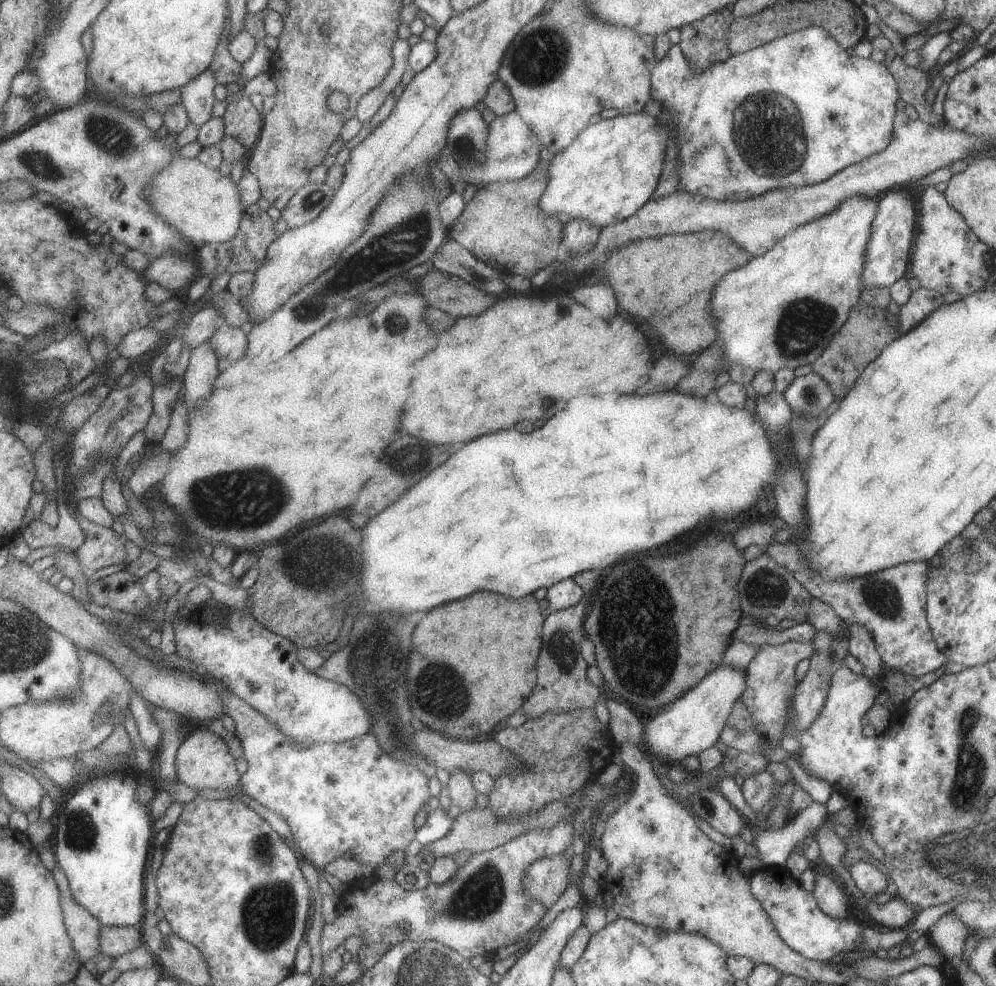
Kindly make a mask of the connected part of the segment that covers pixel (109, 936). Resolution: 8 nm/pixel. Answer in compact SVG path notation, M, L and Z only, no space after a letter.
M103 926L103 955L120 958L145 944L142 926Z

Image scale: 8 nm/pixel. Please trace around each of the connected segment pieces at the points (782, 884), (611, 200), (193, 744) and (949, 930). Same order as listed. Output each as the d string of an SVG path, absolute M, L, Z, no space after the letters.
M762 865L750 875L752 894L770 917L782 940L806 958L828 962L840 952L855 951L862 946L862 927L854 920L836 920L824 914L817 905L813 892L802 889L787 868Z
M639 112L636 114L618 115L613 119L601 119L600 122L591 124L587 129L584 129L583 132L580 133L580 138L578 138L570 148L562 150L560 154L556 154L556 160L552 162L552 166L548 169L550 174L550 188L548 188L548 192L544 194L544 198L542 198L542 202L540 202L542 210L544 210L546 214L550 214L550 216L560 216L566 225L569 221L580 218L580 220L588 220L590 224L594 224L594 226L598 226L600 229L606 228L606 226L612 226L612 224L616 224L616 222L626 220L626 218L630 218L633 214L637 214L638 210L642 209L644 204L653 199L654 190L658 188L658 181L660 180L662 169L664 168L664 154L666 154L667 140L660 136L660 132L658 132L658 128L656 128L656 120L657 118L648 115L646 112Z
M200 730L191 734L180 747L177 756L178 772L180 781L197 789L206 788L216 790L238 789L243 781L243 776L236 766L236 756L225 738L214 734L212 730Z
M952 911L935 923L934 929L929 929L927 932L928 940L944 957L953 962L959 961L968 940L968 928Z

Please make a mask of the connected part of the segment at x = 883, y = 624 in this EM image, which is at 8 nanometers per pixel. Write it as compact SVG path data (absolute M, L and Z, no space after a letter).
M796 541L773 543L765 553L785 566L794 578L818 600L832 606L836 614L848 624L860 624L874 638L878 654L882 657L886 669L891 669L915 677L924 676L938 670L947 658L938 650L933 639L932 629L927 619L927 584L930 578L930 562L916 561L901 563L874 574L858 578L840 578L827 581L808 566L802 558Z

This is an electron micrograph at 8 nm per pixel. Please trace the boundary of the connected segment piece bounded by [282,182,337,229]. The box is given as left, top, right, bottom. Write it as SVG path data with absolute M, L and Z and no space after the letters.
M310 183L304 186L302 190L290 201L288 208L282 212L282 217L288 222L289 228L302 228L312 221L315 221L336 198L337 190L334 190L330 183Z

